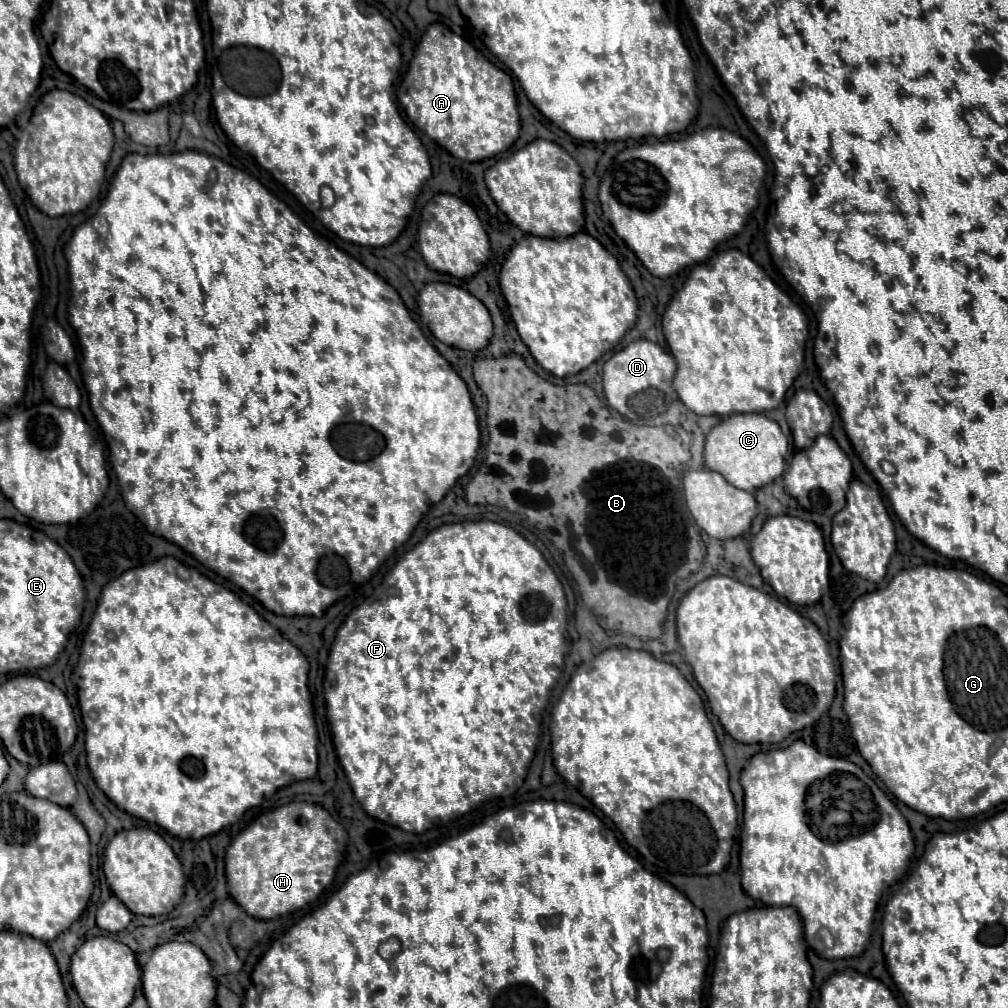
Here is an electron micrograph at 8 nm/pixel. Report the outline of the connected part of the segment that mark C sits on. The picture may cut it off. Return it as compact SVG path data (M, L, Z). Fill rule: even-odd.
M733 413L723 417L705 439L705 467L719 471L731 485L755 491L775 477L779 477L785 469L785 455L789 451L789 441L783 435L777 421L769 419L763 413Z

